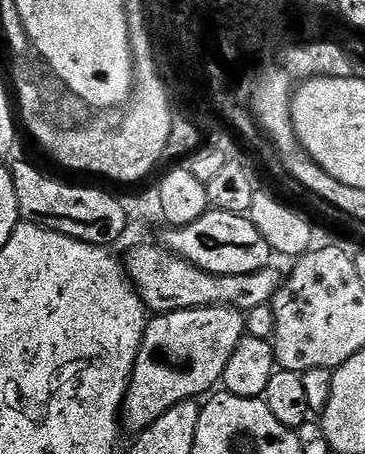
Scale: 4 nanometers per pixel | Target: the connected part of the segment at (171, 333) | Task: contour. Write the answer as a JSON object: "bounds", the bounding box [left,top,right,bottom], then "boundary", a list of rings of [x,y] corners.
{"bounds":[123,304,246,434],"boundary":[[[227,304],[153,315],[144,327],[142,346],[124,395],[123,427],[139,434],[176,404],[211,393],[223,381],[226,362],[246,335],[244,317],[240,309]]]}

